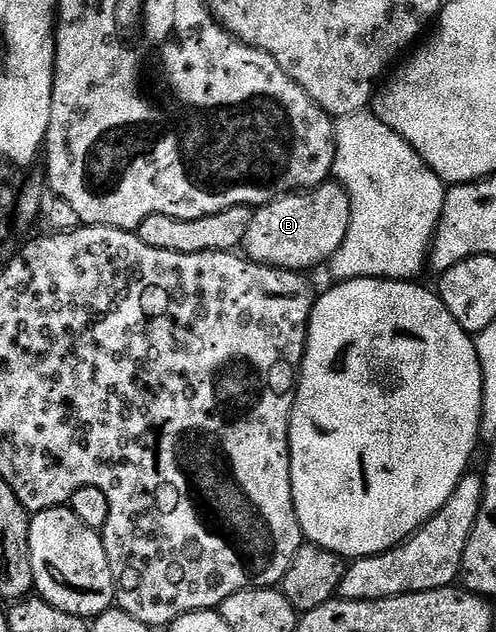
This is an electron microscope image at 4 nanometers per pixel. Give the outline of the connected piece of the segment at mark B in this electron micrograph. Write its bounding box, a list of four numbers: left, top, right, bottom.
[242,179,351,271]

